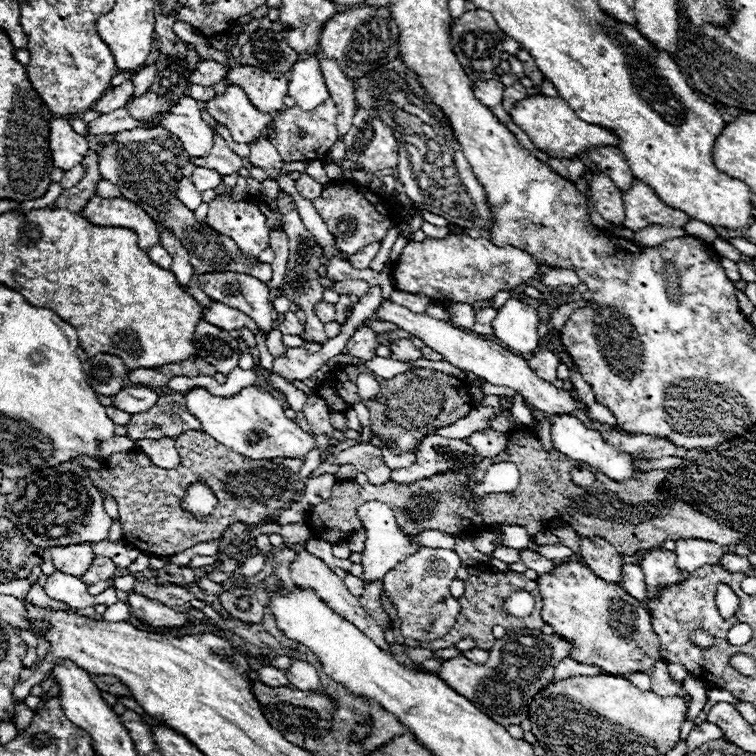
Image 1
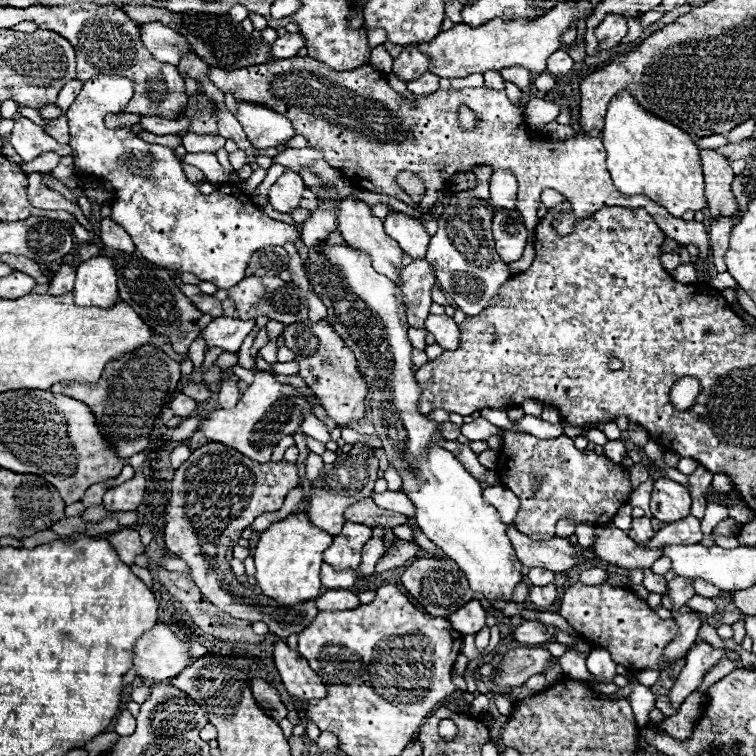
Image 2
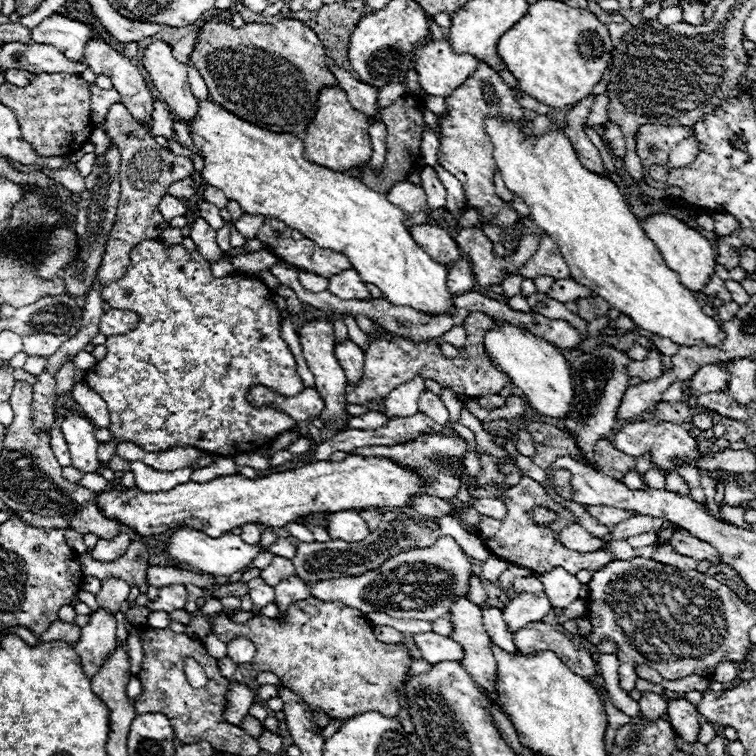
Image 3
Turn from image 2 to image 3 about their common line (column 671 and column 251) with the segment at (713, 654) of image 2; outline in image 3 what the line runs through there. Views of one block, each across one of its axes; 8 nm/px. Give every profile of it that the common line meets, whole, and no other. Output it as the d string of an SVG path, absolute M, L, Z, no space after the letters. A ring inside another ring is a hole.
M232 684L226 694L226 712L224 712L226 722L240 726L244 716L248 716L248 708L252 706L252 702L254 702L254 694L248 686Z

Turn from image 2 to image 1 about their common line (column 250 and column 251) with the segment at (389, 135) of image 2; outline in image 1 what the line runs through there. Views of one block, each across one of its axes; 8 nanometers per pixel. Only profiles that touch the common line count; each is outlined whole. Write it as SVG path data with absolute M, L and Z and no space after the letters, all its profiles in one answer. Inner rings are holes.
M238 66L238 68L232 68L226 74L226 84L228 86L240 86L246 92L246 96L250 98L250 102L254 106L258 106L258 110L262 110L264 114L272 114L272 112L282 110L284 96L288 94L288 78L284 74L264 72L264 70L258 70L254 66Z

